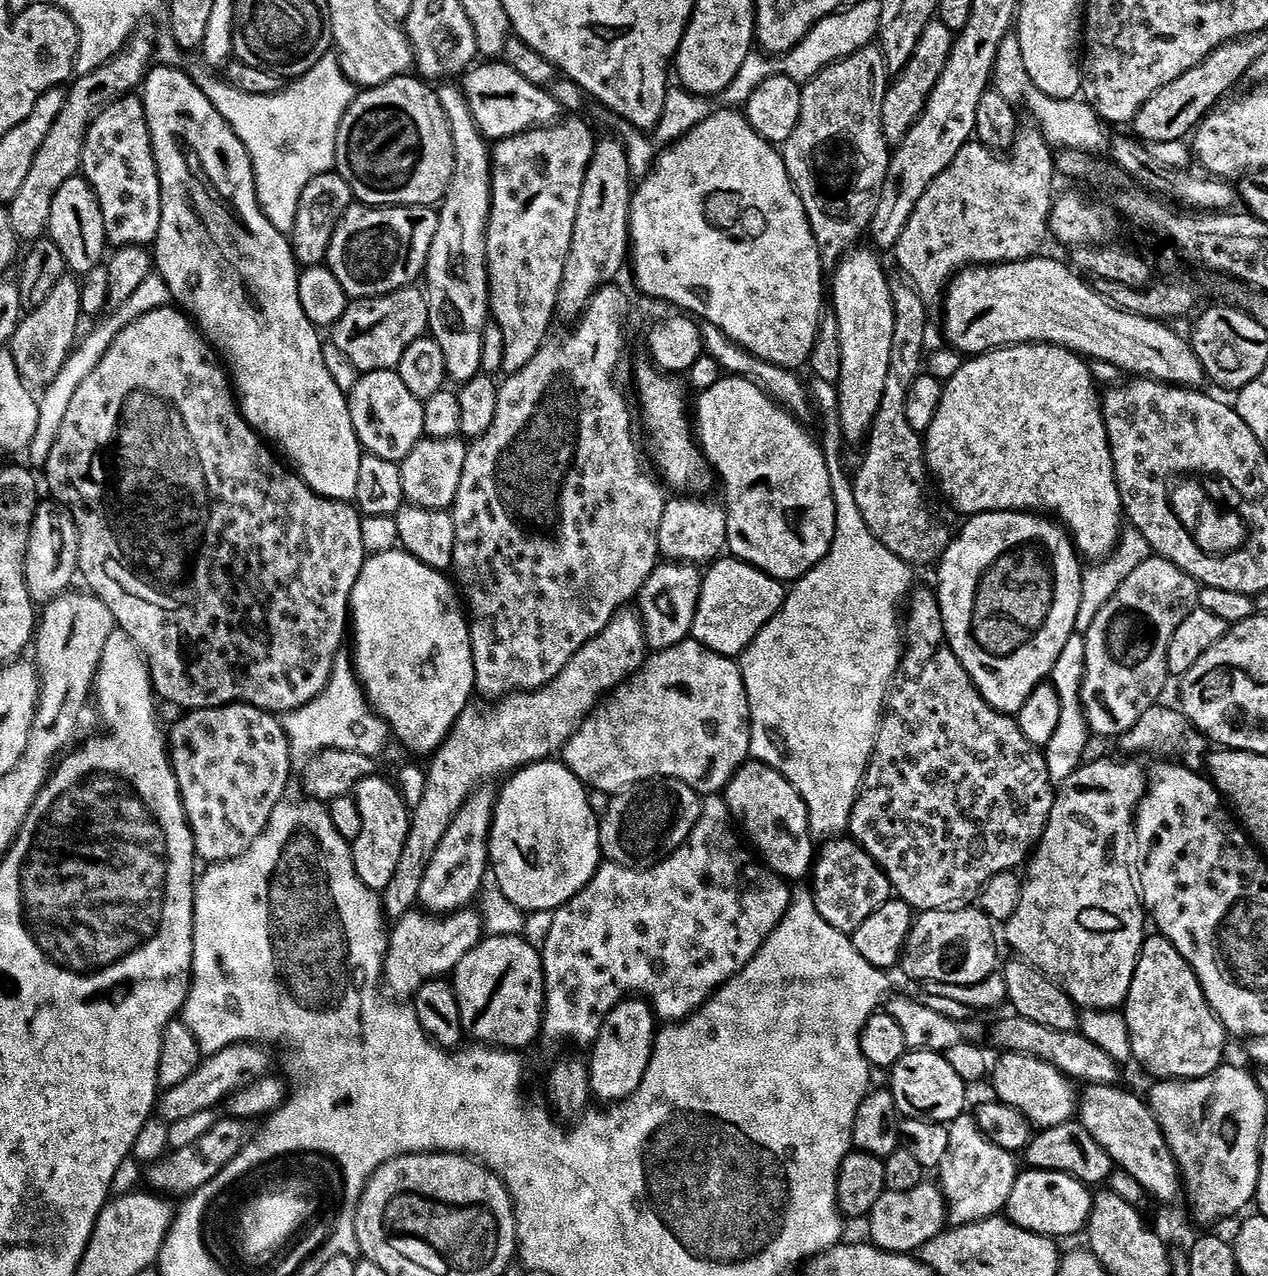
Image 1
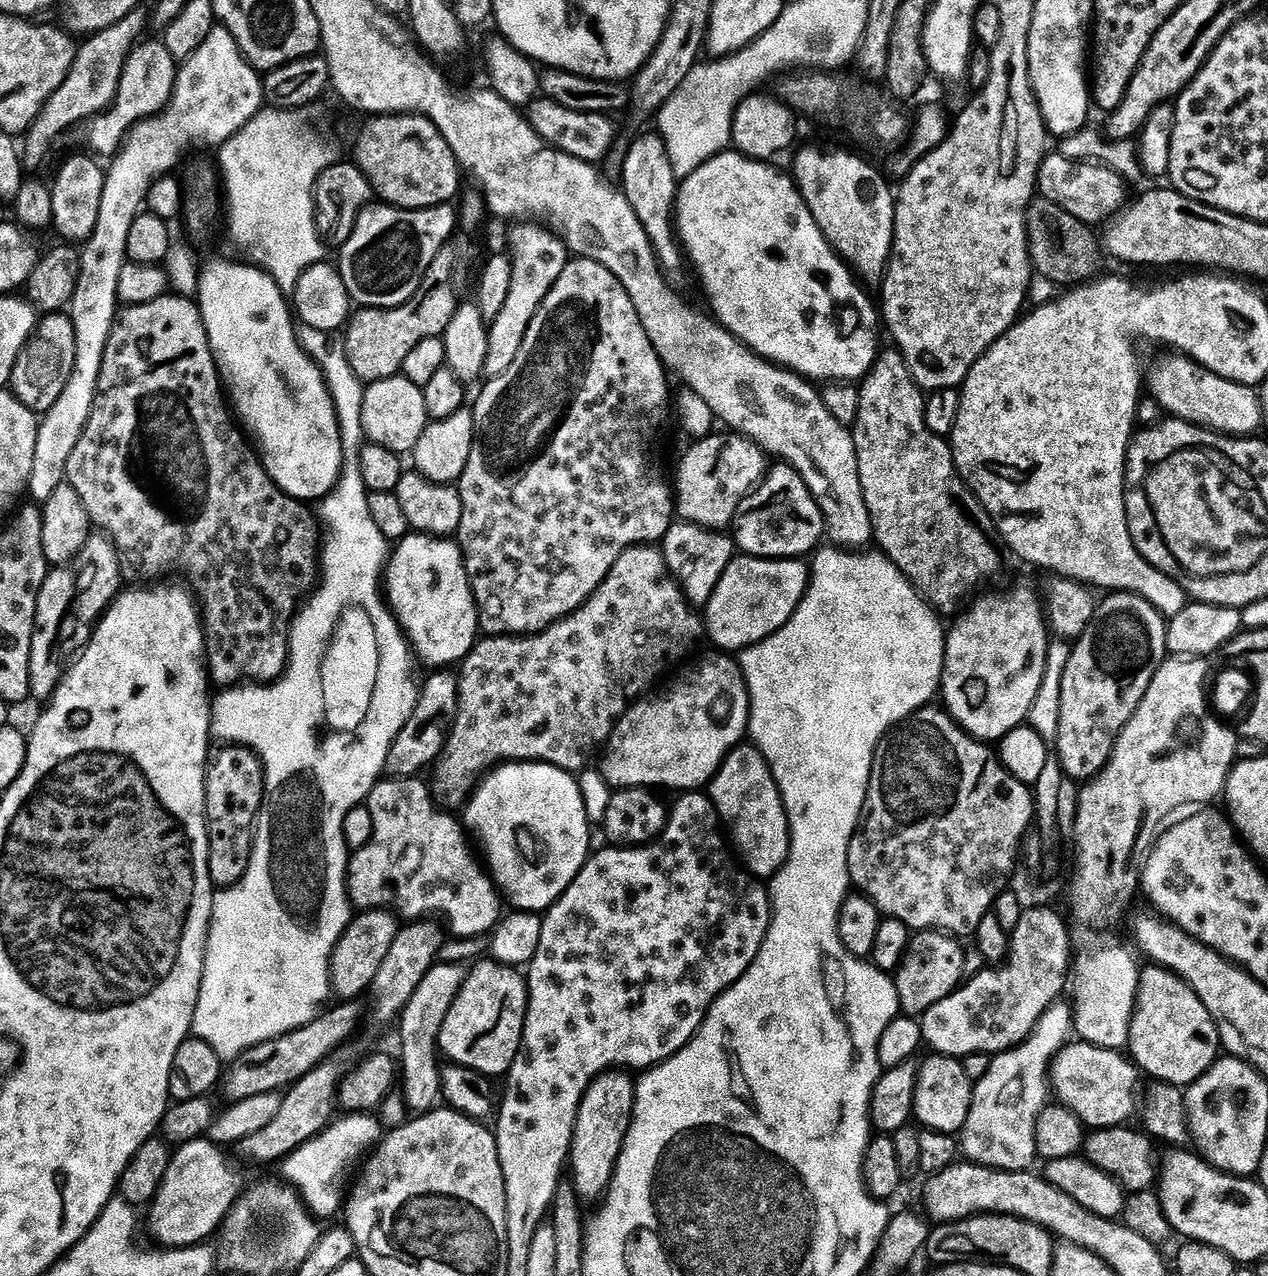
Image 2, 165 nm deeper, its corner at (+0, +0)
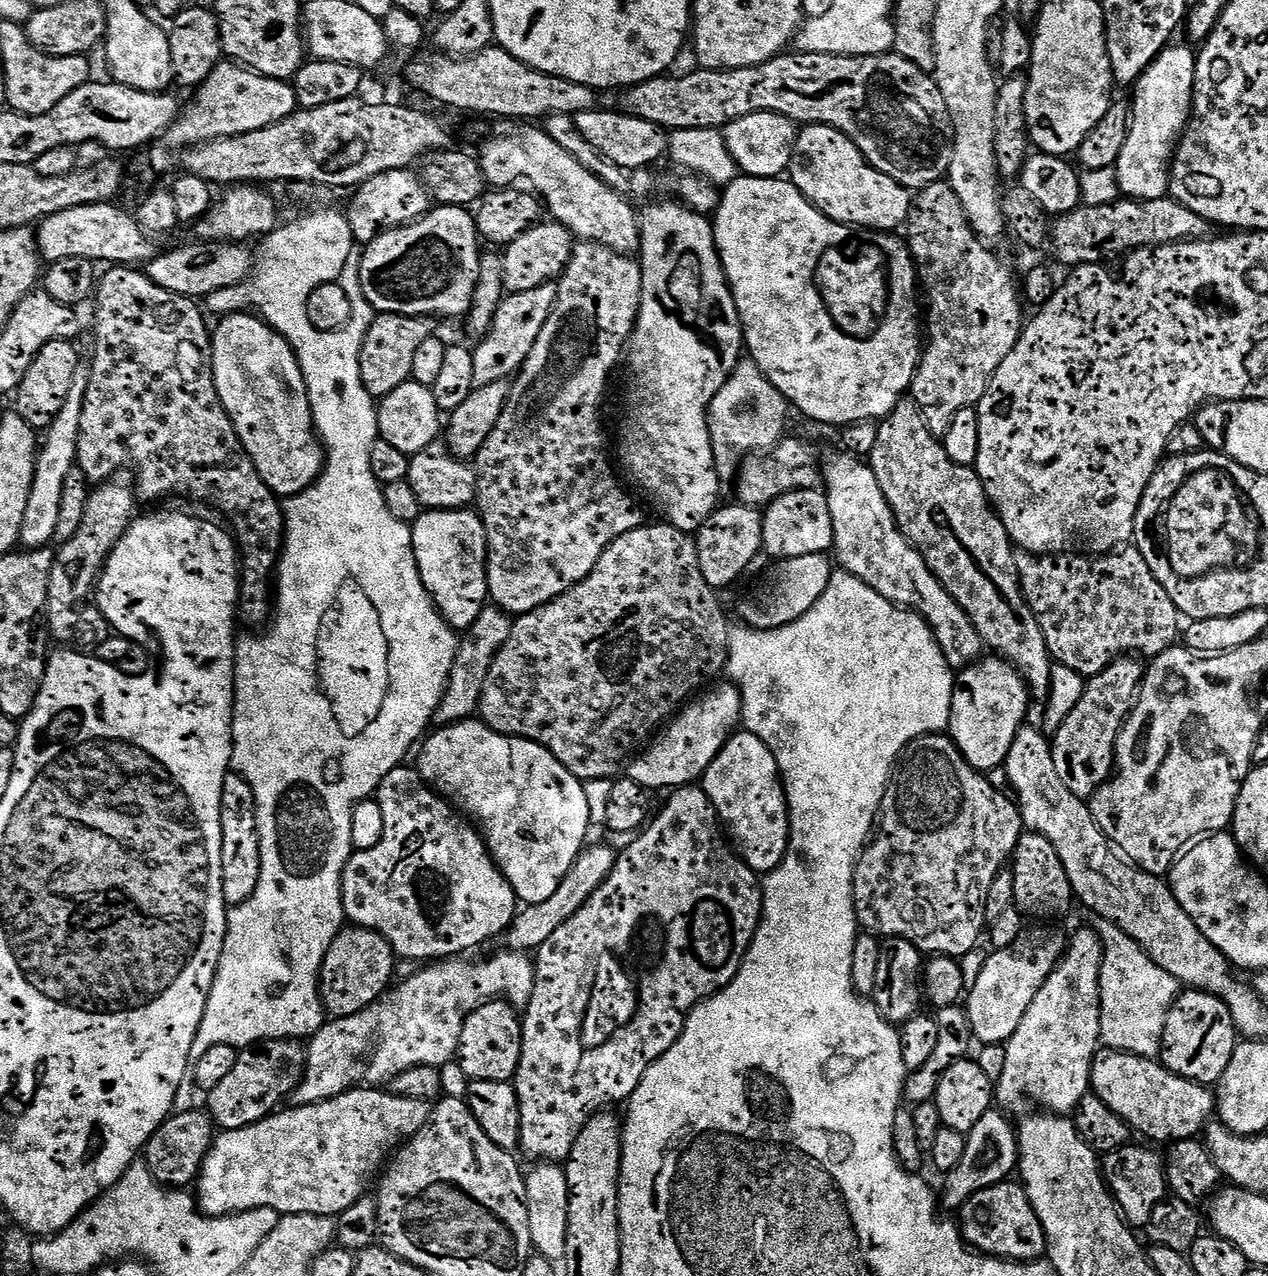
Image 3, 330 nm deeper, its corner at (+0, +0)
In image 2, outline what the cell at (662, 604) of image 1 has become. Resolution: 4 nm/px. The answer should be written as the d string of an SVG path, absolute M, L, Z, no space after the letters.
M673 522L662 541L662 551L672 575L683 588L685 596L696 606L704 606L715 592L719 580L737 555L736 541L720 530L703 528L687 522Z

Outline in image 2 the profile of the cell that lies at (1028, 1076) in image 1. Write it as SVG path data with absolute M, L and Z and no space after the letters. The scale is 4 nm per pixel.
M1071 1042L1052 1061L1050 1083L1055 1099L1069 1108L1092 1130L1118 1128L1129 1123L1136 1112L1136 1087L1142 1072L1123 1051Z

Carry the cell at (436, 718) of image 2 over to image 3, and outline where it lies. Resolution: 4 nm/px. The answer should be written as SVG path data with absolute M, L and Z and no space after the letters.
M486 606L478 614L476 621L466 630L469 640L465 639L461 643L460 655L454 669L454 679L449 683L448 691L445 692L434 717L437 725L456 724L459 720L466 720L477 715L488 671L498 650L502 650L502 646L506 646L506 638L510 638L513 623L513 617L503 608Z

